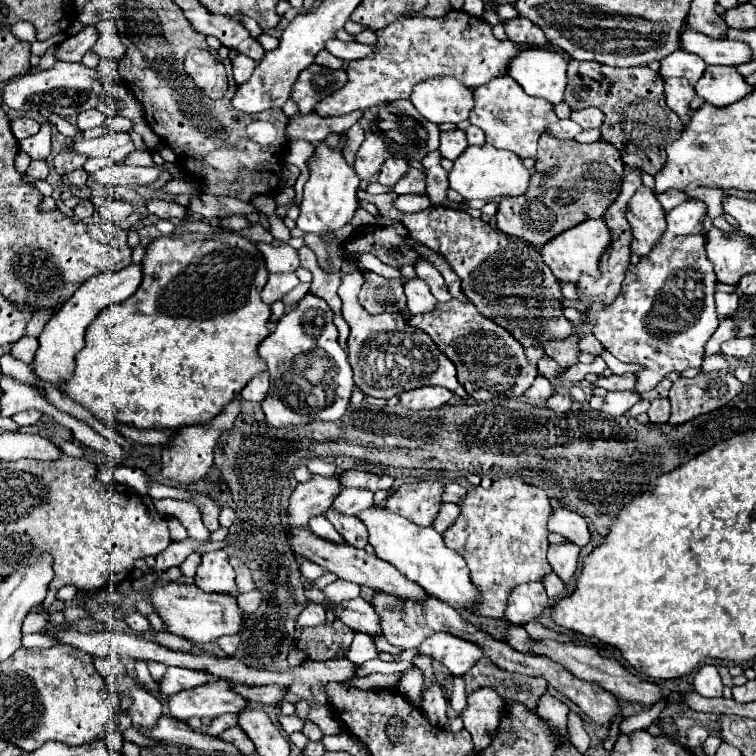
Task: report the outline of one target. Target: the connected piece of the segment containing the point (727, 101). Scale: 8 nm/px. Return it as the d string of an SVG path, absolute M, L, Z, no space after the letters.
M707 67L703 77L695 83L695 91L707 103L727 107L747 97L751 93L751 85L747 85L733 67Z

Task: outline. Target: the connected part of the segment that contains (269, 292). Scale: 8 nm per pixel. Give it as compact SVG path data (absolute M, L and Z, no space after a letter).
M273 273L273 275L269 275L269 281L267 281L267 285L263 287L263 291L261 291L261 299L263 299L263 303L273 305L275 301L283 299L295 285L299 285L297 275L293 275L293 273L275 275L275 273Z

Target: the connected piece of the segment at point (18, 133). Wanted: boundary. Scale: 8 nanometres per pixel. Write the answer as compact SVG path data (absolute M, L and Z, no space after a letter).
M17 117L17 119L11 121L11 131L15 133L15 137L19 141L25 139L25 137L35 135L39 129L41 129L41 123L35 121L35 119L29 119L29 117Z

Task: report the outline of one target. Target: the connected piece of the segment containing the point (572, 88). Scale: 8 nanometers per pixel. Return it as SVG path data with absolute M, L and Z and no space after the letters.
M573 59L573 61L569 61L567 77L569 77L569 81L567 81L567 91L565 91L565 101L569 103L569 107L573 111L585 109L585 107L599 107L605 113L605 123L601 127L603 141L609 141L611 145L615 145L621 151L621 157L623 157L625 165L641 167L645 173L655 177L665 167L665 161L667 161L667 151L663 147L677 141L679 135L685 129L679 115L673 113L665 103L661 75L651 71L649 67L617 69L617 67L607 67L607 65L595 63L595 61L577 61L577 59Z

